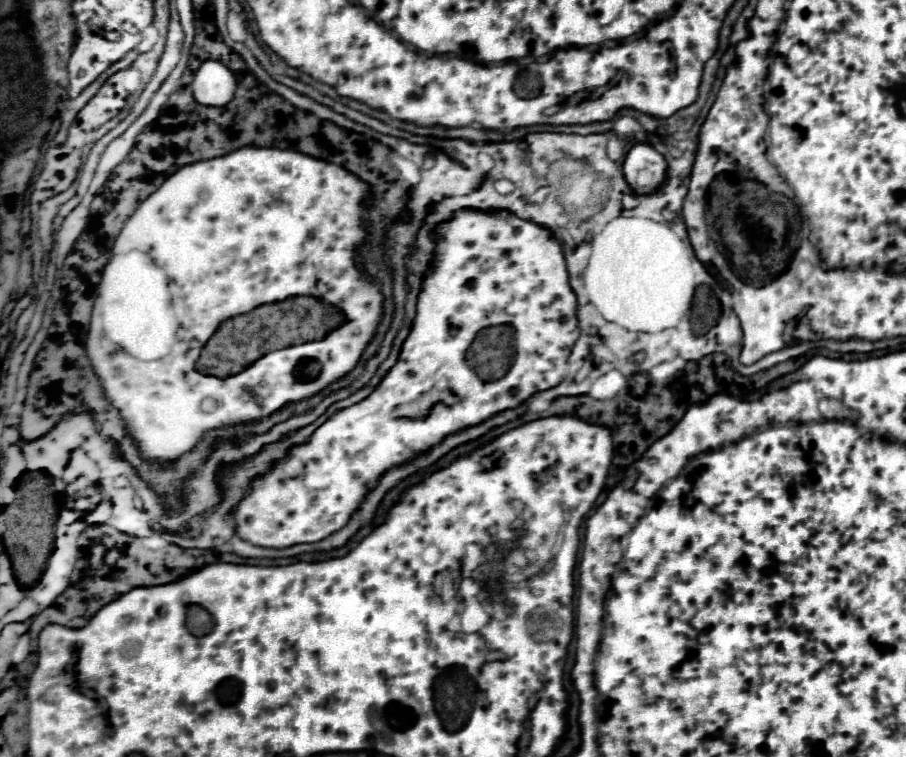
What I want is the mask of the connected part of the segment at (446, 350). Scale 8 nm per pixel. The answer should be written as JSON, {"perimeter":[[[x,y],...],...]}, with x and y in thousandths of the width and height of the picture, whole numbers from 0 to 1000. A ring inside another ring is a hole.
{"perimeter":[[[510,277],[508,285],[483,299],[481,306],[486,312],[483,336],[472,367],[468,370],[468,380],[461,391],[461,415],[455,439],[444,457],[437,483],[424,497],[424,502],[404,528],[371,544],[344,573],[340,587],[325,592],[325,605],[336,610],[336,621],[329,631],[316,634],[316,621],[302,618],[298,626],[278,637],[276,655],[269,658],[260,671],[260,705],[265,711],[280,721],[307,727],[320,724],[325,719],[353,716],[386,690],[400,661],[415,645],[419,629],[424,629],[428,621],[475,597],[497,573],[528,563],[556,542],[572,539],[587,520],[607,515],[623,502],[625,478],[640,439],[636,423],[636,391],[627,375],[618,322],[609,314],[609,309],[594,296],[565,285],[563,280],[536,283],[525,277]],[[547,428],[567,431],[570,476],[554,502],[530,505],[530,499],[523,497],[525,491],[514,481],[512,468],[532,433]],[[479,510],[503,520],[506,531],[499,536],[479,534],[470,555],[435,550],[437,536],[461,526]]]}

